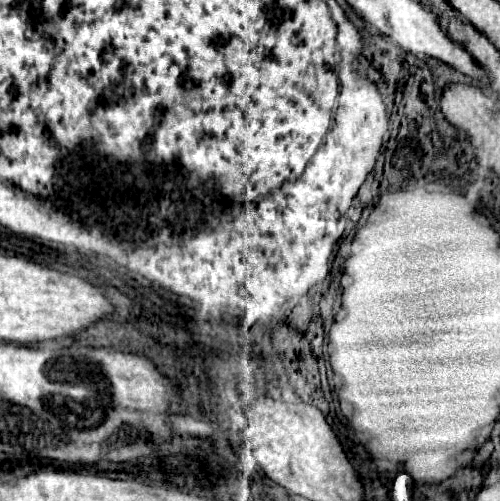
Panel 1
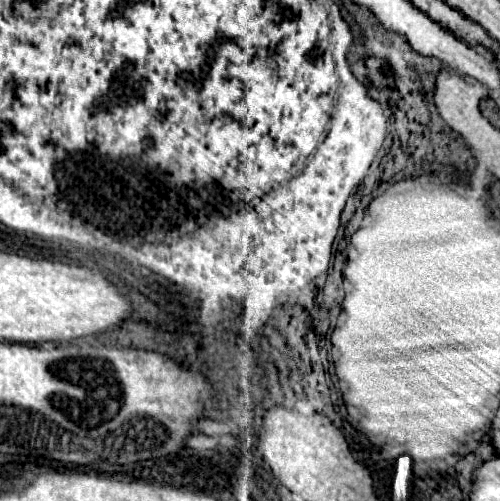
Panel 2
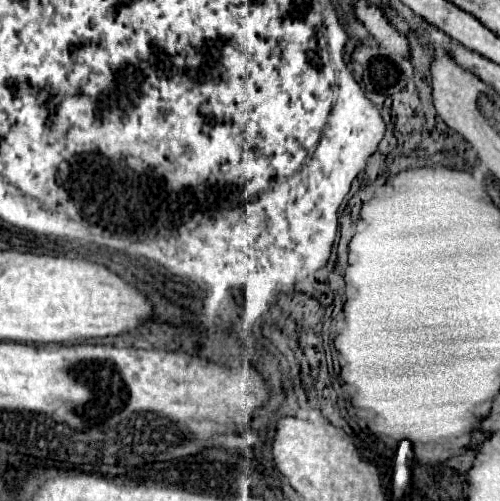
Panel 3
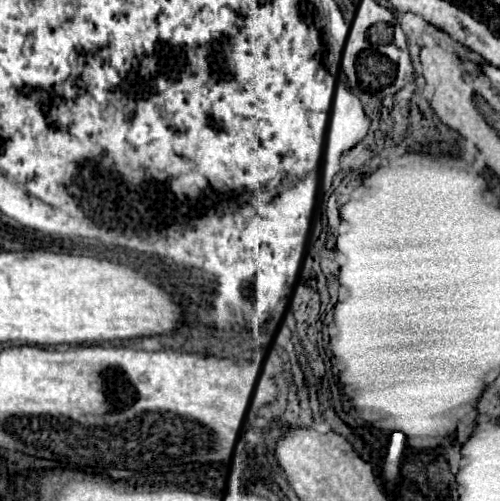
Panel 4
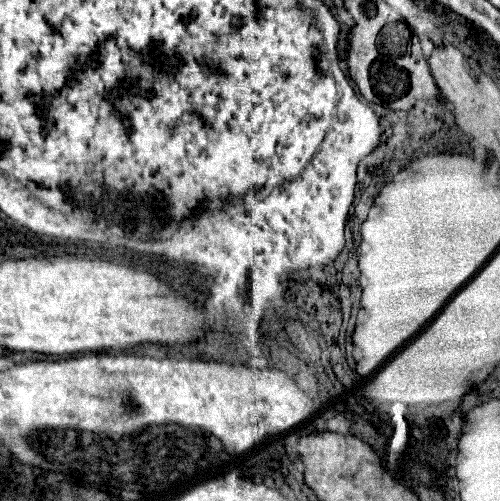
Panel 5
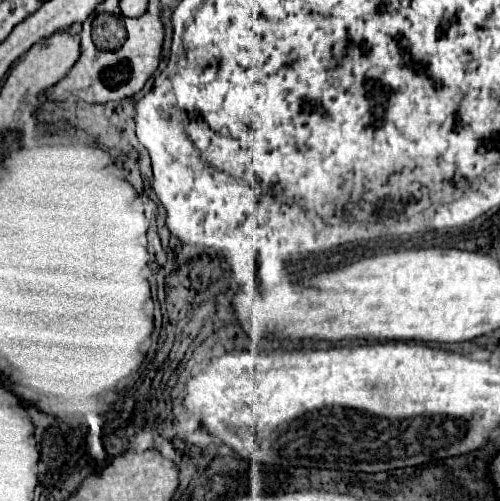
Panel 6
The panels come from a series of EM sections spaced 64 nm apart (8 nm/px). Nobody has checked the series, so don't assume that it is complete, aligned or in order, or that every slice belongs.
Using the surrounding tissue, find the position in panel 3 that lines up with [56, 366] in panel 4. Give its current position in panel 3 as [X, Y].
[51, 364]

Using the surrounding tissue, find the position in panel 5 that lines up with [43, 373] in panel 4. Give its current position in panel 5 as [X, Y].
[46, 384]

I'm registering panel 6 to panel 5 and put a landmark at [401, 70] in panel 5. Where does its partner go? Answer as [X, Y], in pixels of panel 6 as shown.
[102, 64]

